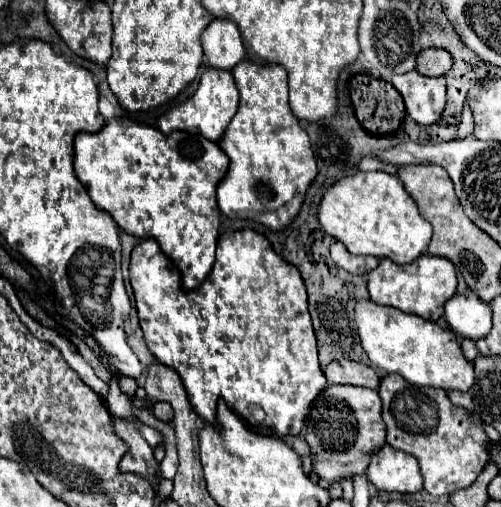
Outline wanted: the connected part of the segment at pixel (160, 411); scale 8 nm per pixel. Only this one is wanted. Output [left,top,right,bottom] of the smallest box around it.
[153,402,173,424]

